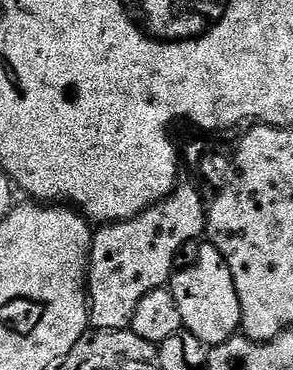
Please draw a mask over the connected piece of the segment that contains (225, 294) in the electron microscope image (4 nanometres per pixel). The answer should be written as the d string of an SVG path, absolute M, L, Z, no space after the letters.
M203 245L196 253L195 260L188 267L182 267L172 274L169 290L181 312L183 330L193 333L193 337L197 337L197 341L209 349L236 338L243 325L241 301L237 301L237 285L233 285L233 273L229 273L225 257L221 257L215 247Z

